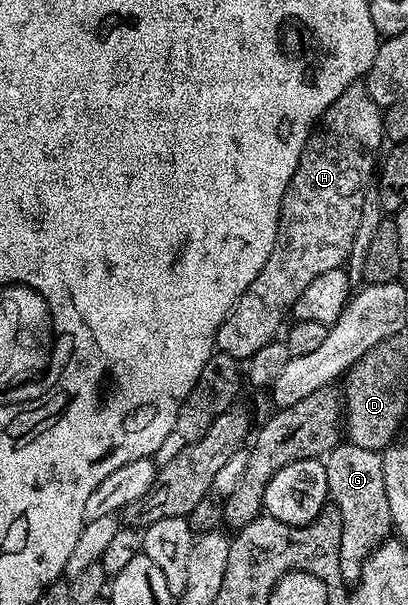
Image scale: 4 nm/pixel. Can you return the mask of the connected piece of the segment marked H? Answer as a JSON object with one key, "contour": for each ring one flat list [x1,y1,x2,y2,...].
{"contour":[[354,86,350,88,348,92,339,94,339,98,335,98,333,105,325,111,325,115,320,121,319,127,310,132,309,140,305,143,305,148,299,158,299,166,295,166,295,174,291,178,291,182,287,186,287,190,281,199,281,213,279,214,277,233,275,234,275,250,272,251,269,260,263,262,263,270,260,271,260,280,246,284,244,290,241,291,237,299,233,301,233,308,223,317,219,330,217,331,216,351,227,354,239,362,248,362,255,354,255,350,263,350,263,346,270,344,278,335,277,330,280,328,281,322,284,320,285,315,287,317,290,315,293,303,297,301,299,294,303,294,303,290,307,290,307,286,311,286,311,282,315,282,315,278,319,278,319,274,327,274,327,270,335,270,346,263,349,251,351,250,351,244,355,239,355,234,358,229,365,194,370,189,371,184,369,184,369,182,371,176,373,174,374,177,375,174,375,164,373,168,373,151,375,151,380,144,383,144,382,109,369,97,368,91,361,89,360,92,359,89,360,87]]}

